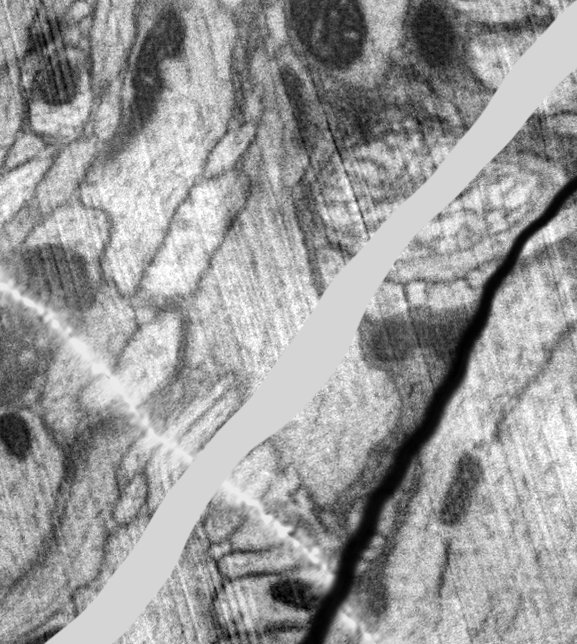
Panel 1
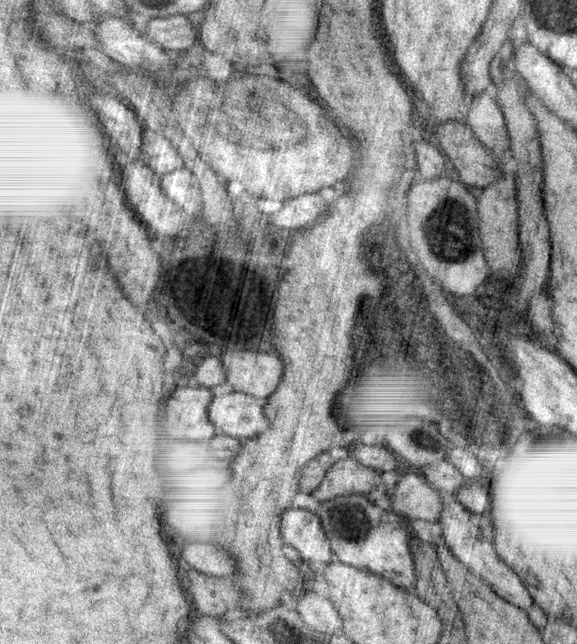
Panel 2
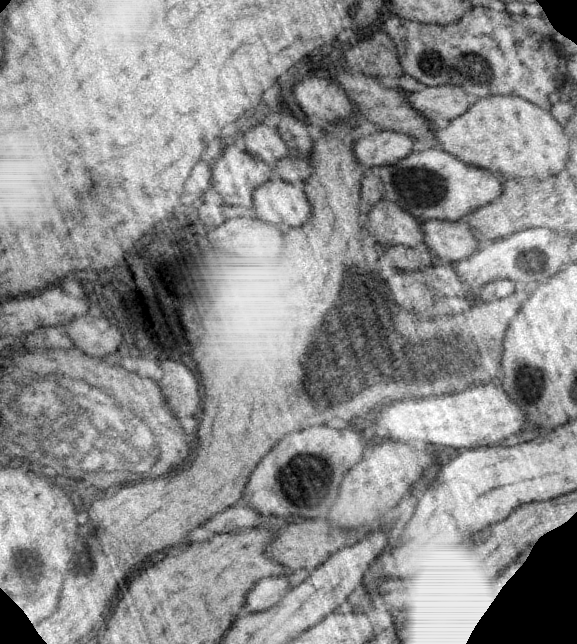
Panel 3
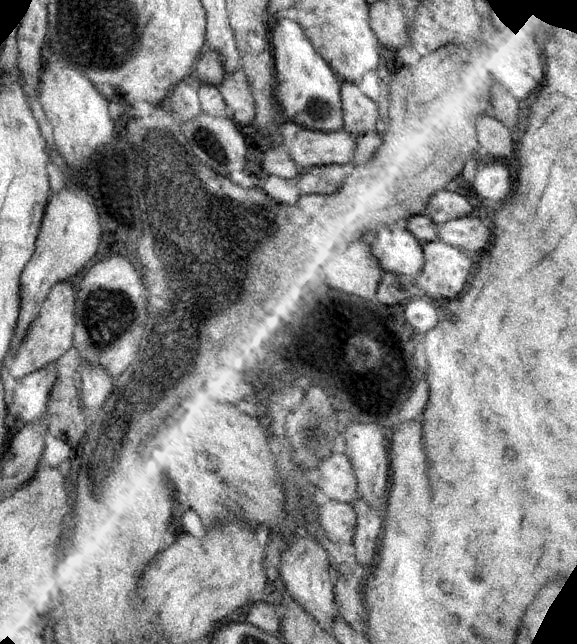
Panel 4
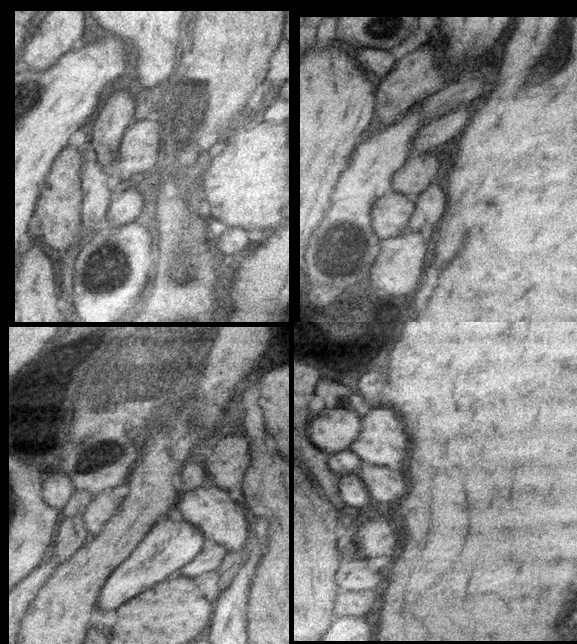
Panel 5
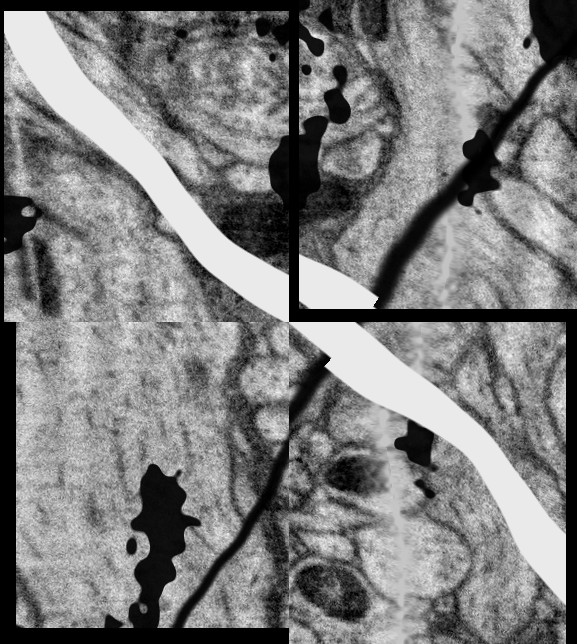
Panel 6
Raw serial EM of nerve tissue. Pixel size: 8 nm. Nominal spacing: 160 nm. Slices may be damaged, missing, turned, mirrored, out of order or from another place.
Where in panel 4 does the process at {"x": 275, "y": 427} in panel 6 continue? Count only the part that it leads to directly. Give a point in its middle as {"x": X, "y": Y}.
{"x": 468, "y": 234}

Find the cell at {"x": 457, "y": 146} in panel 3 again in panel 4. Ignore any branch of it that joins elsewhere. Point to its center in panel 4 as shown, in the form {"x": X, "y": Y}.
{"x": 331, "y": 13}

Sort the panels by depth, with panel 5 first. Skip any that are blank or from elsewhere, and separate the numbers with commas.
5, 4, 2, 3, 6, 1

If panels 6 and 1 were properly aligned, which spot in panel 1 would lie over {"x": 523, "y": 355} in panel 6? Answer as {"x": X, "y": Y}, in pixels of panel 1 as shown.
{"x": 112, "y": 485}

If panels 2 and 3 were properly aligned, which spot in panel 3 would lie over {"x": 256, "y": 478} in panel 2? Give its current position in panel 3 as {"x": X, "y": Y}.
{"x": 324, "y": 156}

